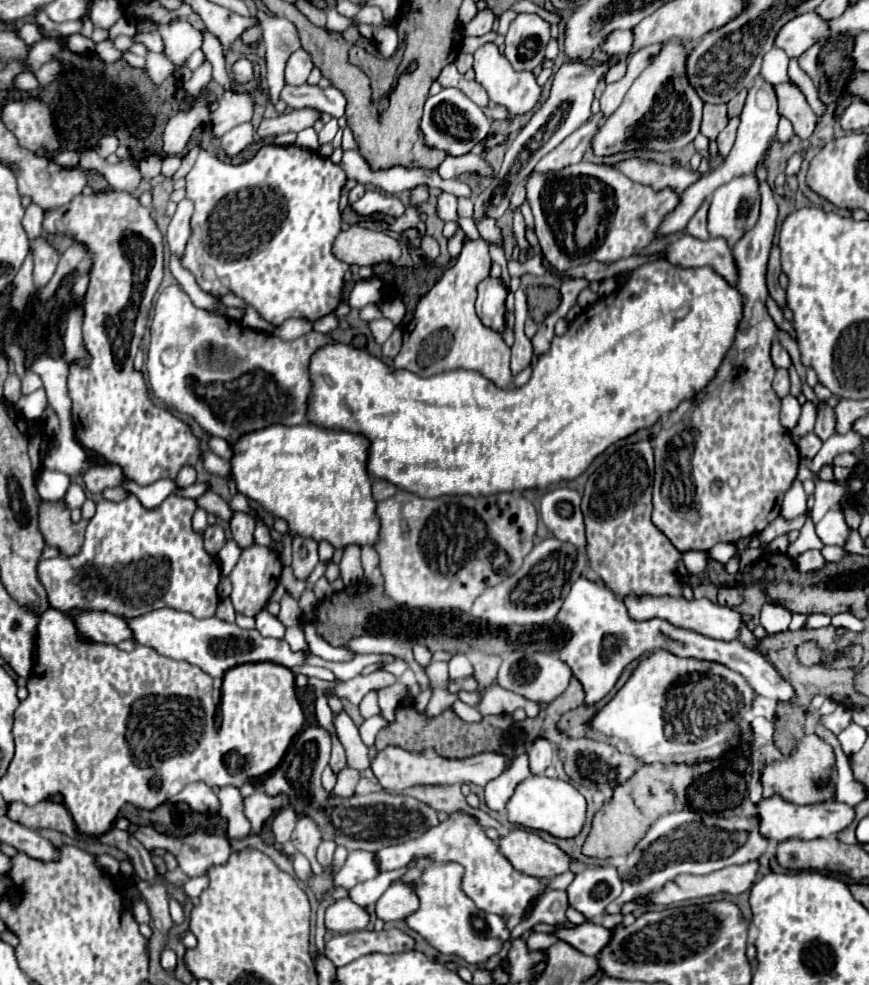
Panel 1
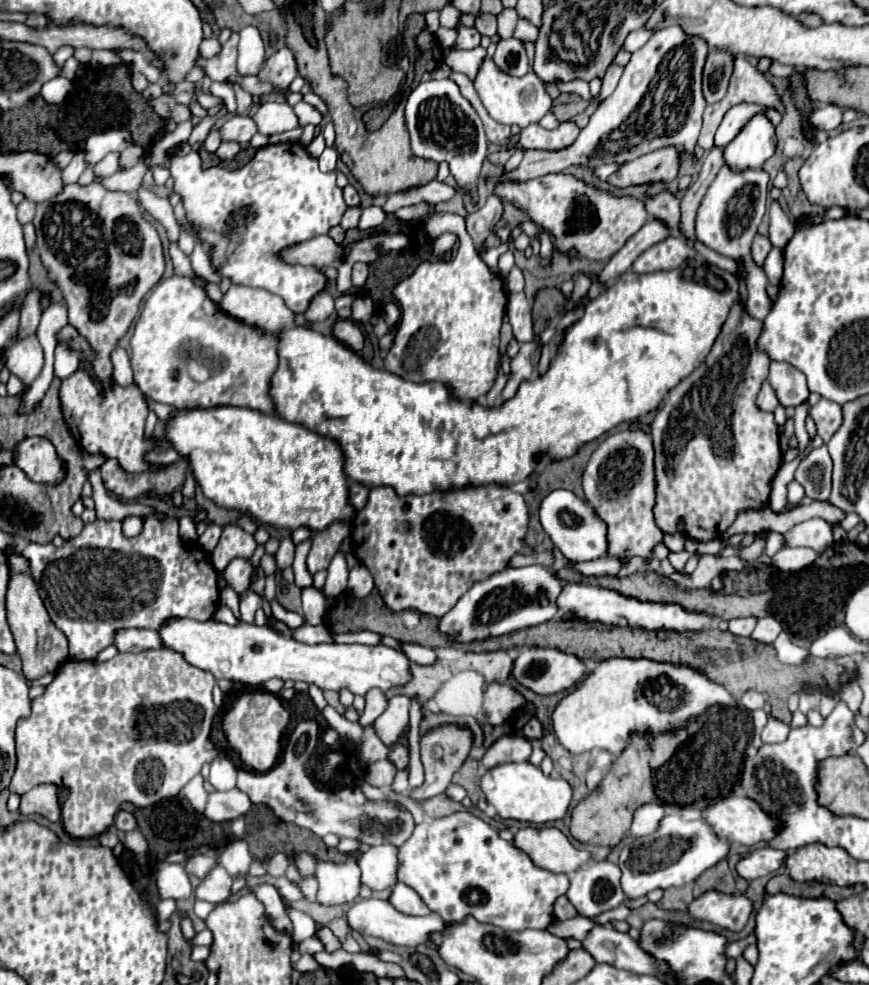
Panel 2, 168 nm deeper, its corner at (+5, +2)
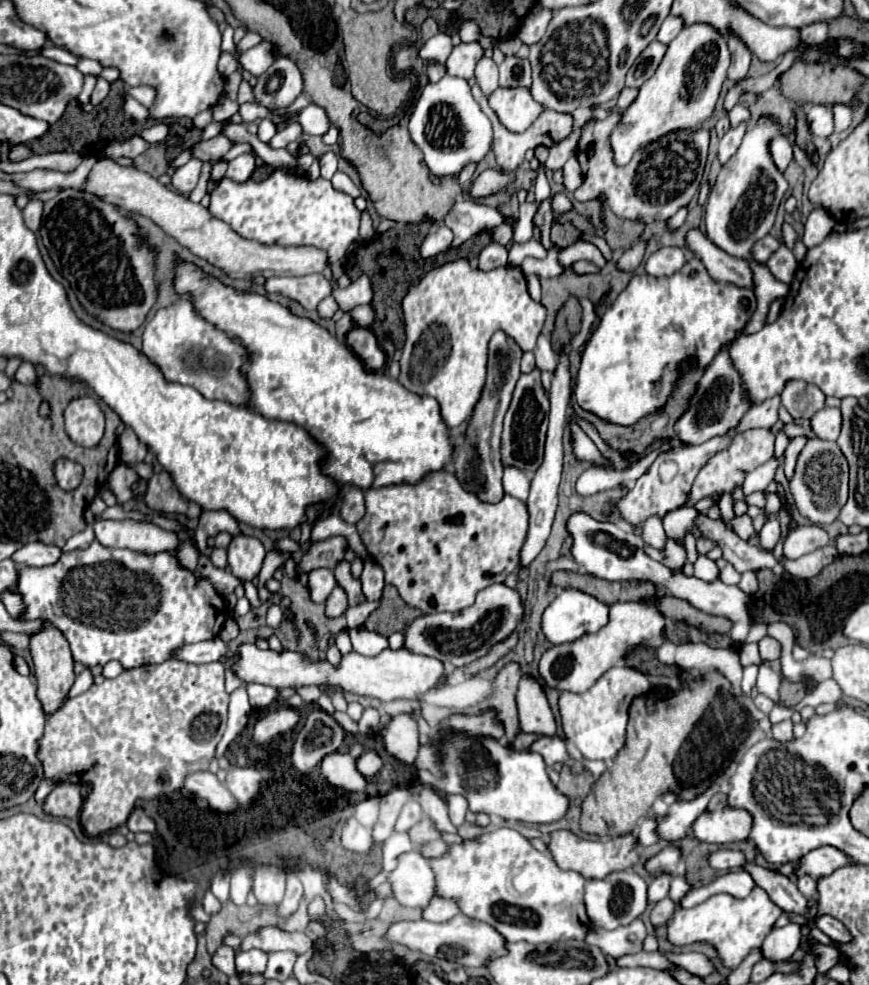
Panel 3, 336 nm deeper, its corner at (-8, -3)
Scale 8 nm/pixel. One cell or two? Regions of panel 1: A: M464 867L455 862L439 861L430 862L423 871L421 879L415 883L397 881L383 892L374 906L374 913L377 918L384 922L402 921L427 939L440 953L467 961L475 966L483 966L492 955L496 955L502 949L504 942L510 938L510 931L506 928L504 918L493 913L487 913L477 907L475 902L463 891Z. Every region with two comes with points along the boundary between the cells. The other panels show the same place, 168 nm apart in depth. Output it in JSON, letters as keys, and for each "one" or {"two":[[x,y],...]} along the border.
{"A":{"two":[[408,883],[418,901],[418,906],[401,919]]}}

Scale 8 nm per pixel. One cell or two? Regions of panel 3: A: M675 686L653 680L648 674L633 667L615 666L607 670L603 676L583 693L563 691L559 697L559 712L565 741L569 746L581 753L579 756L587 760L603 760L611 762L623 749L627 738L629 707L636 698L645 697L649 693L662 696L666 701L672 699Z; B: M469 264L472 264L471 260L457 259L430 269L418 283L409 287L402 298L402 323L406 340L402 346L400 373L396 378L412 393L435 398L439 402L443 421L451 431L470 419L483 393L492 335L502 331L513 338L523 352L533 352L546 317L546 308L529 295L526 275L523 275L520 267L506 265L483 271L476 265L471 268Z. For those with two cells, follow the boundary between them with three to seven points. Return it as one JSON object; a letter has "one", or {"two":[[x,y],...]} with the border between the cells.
{"A":"one","B":"one"}

